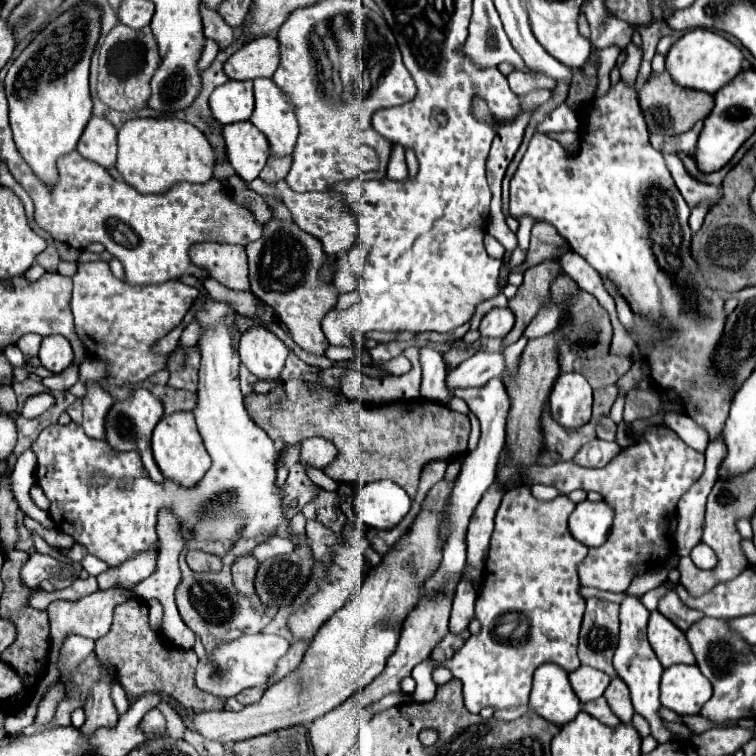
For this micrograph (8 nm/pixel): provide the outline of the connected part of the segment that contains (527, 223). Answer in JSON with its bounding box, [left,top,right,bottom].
[518,216,534,250]

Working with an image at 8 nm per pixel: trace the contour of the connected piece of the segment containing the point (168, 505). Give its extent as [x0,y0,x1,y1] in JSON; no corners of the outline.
[30,298,292,566]

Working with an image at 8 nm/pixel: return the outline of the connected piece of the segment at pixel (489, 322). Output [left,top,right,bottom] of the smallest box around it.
[480,308,514,338]

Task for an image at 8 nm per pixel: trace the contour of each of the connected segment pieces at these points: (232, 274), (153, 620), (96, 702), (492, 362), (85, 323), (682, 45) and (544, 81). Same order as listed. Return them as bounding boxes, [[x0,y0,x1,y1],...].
[[192,242,250,290],[148,600,162,632],[80,682,118,738],[448,352,504,388],[70,262,200,384],[666,28,744,94],[508,70,556,96]]

